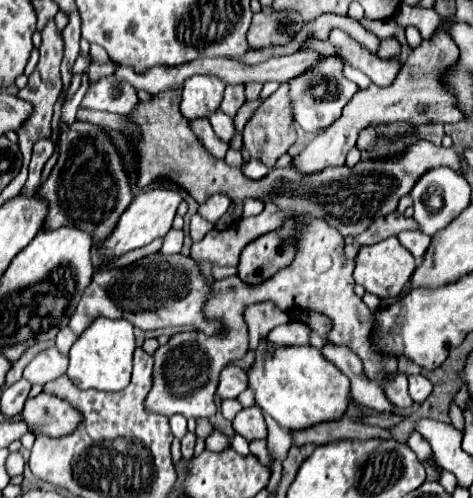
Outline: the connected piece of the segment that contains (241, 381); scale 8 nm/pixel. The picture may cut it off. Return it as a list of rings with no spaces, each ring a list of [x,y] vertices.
[[[228,364],[222,372],[220,372],[220,384],[218,384],[218,396],[222,400],[226,398],[236,398],[242,390],[246,390],[248,382],[246,382],[246,372],[240,366]]]

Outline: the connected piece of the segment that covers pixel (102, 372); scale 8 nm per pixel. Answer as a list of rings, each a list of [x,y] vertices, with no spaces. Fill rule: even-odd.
[[[98,318],[92,320],[92,324],[78,336],[78,340],[70,348],[70,364],[68,364],[68,378],[78,388],[96,388],[106,392],[124,390],[130,382],[132,374],[132,352],[136,348],[134,342],[134,330],[128,320],[110,320],[110,318]]]

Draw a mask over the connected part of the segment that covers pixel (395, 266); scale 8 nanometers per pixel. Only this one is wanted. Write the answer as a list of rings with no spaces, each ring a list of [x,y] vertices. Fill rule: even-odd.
[[[386,238],[372,246],[362,246],[356,256],[356,268],[354,268],[354,280],[356,284],[362,284],[368,292],[376,294],[378,298],[396,298],[404,284],[410,280],[412,272],[416,268],[414,256],[398,242],[398,238]]]

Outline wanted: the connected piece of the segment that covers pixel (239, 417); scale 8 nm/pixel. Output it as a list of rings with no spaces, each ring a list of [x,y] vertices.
[[[256,404],[240,410],[236,414],[236,418],[232,420],[232,424],[234,424],[234,430],[238,434],[242,434],[248,442],[254,440],[254,438],[266,438],[266,434],[268,434],[264,414],[262,414],[260,406],[256,406]]]

